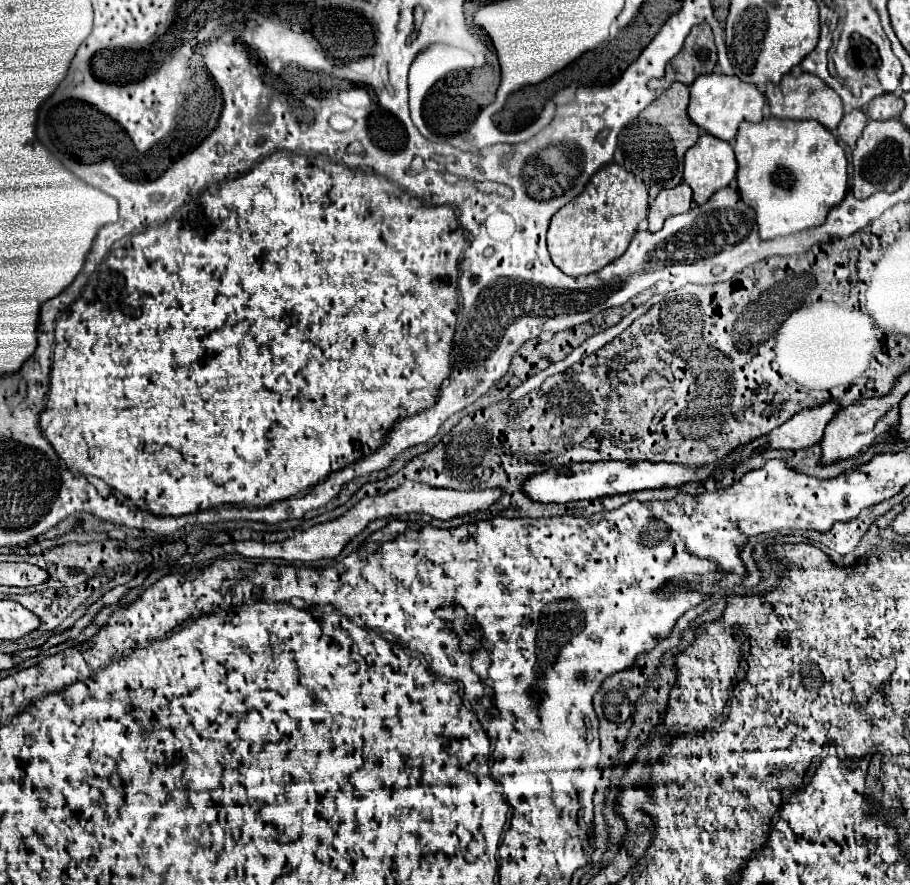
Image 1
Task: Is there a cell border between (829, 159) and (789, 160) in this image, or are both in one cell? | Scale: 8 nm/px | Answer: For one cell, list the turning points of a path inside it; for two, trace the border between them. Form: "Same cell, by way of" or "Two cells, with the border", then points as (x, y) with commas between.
Same cell, by way of (824, 162)

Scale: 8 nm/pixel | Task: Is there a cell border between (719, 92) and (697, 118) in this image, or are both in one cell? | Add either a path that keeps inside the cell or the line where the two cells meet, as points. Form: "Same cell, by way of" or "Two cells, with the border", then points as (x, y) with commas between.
Same cell, by way of (710, 106)

